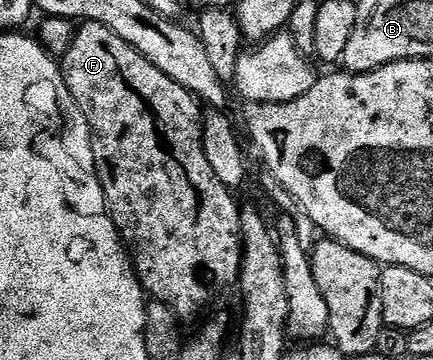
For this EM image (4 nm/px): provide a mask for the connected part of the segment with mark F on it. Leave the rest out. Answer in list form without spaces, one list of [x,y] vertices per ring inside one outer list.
[[[82,22],[75,33],[75,41],[71,41],[71,49],[60,60],[61,72],[65,75],[65,84],[75,97],[79,109],[87,117],[89,130],[93,136],[93,156],[97,166],[97,176],[105,194],[105,205],[129,258],[133,261],[133,270],[137,272],[137,280],[145,288],[146,296],[167,304],[181,321],[193,319],[216,295],[224,293],[228,287],[236,288],[241,278],[241,207],[233,200],[234,192],[219,177],[215,177],[215,169],[211,169],[207,161],[207,153],[203,147],[203,107],[198,98],[183,85],[177,84],[167,74],[160,72],[147,57],[141,56],[127,41],[105,25],[97,22]]]

